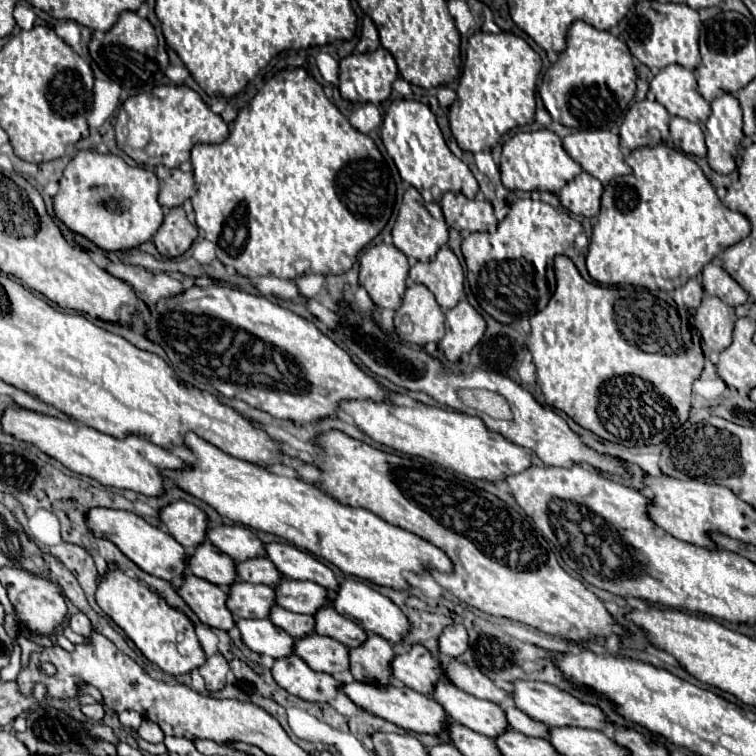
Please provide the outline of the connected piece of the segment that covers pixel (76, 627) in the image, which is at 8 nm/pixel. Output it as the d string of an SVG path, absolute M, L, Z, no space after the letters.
M76 613L70 617L70 629L78 635L90 635L92 633L92 625L90 625L90 619L84 615L84 613Z

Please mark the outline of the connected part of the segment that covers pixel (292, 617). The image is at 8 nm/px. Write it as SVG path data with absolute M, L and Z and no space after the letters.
M274 605L270 609L268 617L276 627L284 629L292 637L304 637L306 633L314 633L314 619L310 615L300 615L300 613L290 613L288 609L282 609Z

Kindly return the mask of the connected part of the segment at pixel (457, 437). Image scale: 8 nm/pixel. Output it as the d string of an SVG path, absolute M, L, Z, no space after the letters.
M344 399L338 403L338 409L350 415L356 427L374 441L408 455L424 457L470 479L500 481L506 475L522 473L522 469L532 465L532 453L528 449L498 437L498 433L490 433L478 417L456 413L444 407L430 407L424 403L408 407L392 401L378 403L372 399Z

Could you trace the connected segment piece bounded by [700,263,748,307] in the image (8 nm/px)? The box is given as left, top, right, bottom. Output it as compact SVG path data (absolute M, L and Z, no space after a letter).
M708 263L704 267L700 281L708 295L720 297L730 307L738 307L738 305L746 303L746 299L748 299L748 293L722 267L716 267L714 263Z

